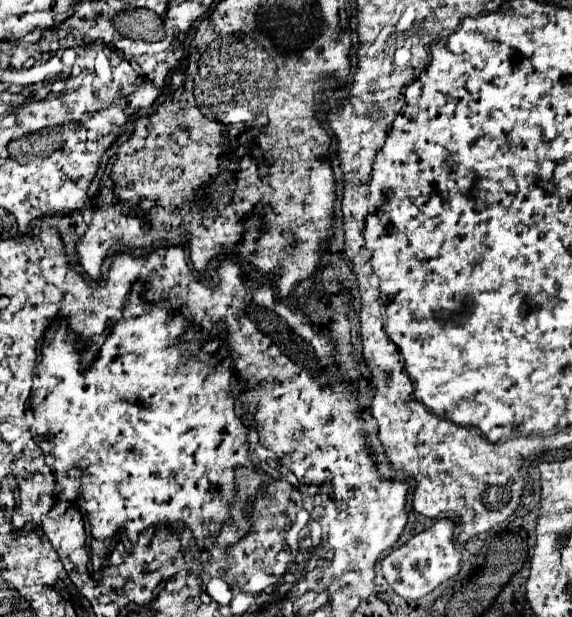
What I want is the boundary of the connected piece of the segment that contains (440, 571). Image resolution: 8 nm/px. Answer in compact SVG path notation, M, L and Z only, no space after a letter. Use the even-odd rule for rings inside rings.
M442 518L438 520L432 528L412 536L406 544L402 544L400 548L394 548L386 558L382 558L380 566L382 566L382 574L384 580L388 582L388 586L402 598L422 598L428 592L432 592L436 586L440 586L442 582L450 580L452 576L458 574L460 570L460 552L454 548L452 542L452 534L454 534L454 522L450 518Z

